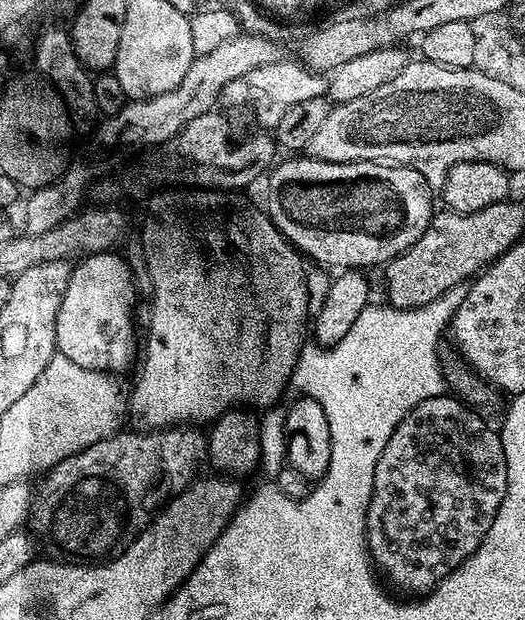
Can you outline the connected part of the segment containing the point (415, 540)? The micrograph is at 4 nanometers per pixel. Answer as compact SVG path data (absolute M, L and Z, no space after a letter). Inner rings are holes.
M444 393L438 396L438 398L432 398L431 400L423 400L423 404L419 404L418 406L411 411L409 415L407 415L402 422L399 424L399 428L395 428L395 432L391 436L391 440L387 440L387 448L383 448L383 456L379 456L379 464L375 464L375 488L373 489L373 495L371 496L371 504L369 505L369 511L367 512L367 524L365 525L365 538L369 542L369 552L371 555L371 562L374 567L383 575L385 573L384 581L394 586L392 589L394 591L402 590L402 595L405 596L424 596L429 593L429 591L434 590L437 587L437 584L443 581L446 576L449 575L452 570L458 570L462 564L465 563L472 556L474 552L479 548L479 544L489 535L489 529L491 528L491 524L495 520L495 516L499 512L499 504L503 504L503 496L507 492L507 456L505 455L505 444L500 433L497 434L492 430L491 427L488 426L487 423L484 422L483 419L480 418L479 415L476 414L474 407L472 405L466 404L460 397L452 396L453 398L449 398L450 395L448 393Z

